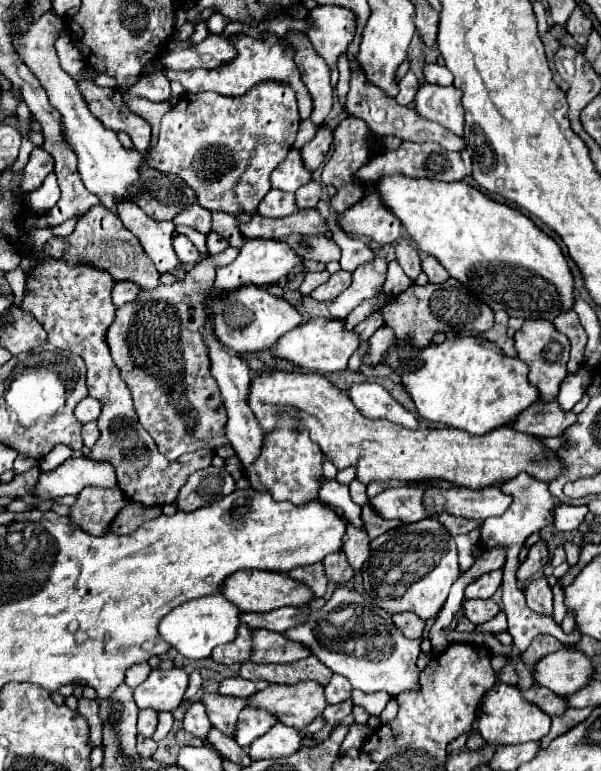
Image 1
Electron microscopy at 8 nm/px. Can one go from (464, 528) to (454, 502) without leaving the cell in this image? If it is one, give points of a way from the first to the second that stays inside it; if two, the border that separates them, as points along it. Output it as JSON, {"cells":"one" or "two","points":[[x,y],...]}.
{"cells":"two","points":[[437,519],[438,516],[440,516],[440,514],[446,513],[451,514],[451,517],[462,517],[465,519],[474,519],[475,521],[481,521]]}

